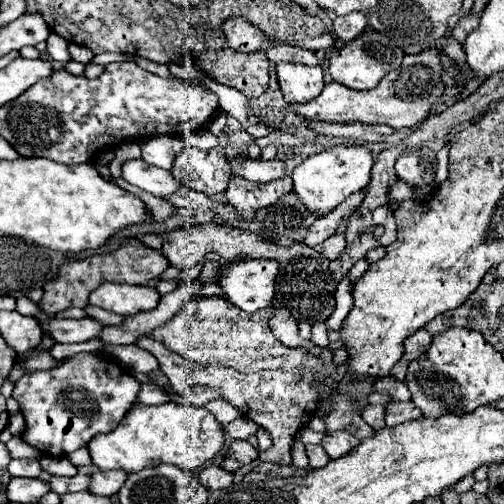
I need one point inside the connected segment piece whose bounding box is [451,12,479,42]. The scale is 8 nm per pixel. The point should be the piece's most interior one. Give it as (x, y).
(468, 22)

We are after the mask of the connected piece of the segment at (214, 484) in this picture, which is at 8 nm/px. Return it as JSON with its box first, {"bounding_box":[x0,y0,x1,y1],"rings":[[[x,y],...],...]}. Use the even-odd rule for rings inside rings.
{"bounding_box":[197,466,233,490],"rings":[[[205,466],[197,476],[199,476],[199,482],[209,486],[211,490],[227,488],[229,484],[233,484],[233,472],[227,472],[221,466]]]}

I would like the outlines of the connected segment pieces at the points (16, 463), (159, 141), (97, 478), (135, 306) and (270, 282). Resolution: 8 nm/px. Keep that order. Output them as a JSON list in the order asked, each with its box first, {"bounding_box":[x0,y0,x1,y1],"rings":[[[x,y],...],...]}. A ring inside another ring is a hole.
[{"bounding_box":[7,460,43,478],"rings":[[[11,460],[7,470],[11,476],[27,476],[27,478],[37,478],[43,472],[37,460]]]},{"bounding_box":[141,136,185,170],"rings":[[[151,136],[141,142],[141,158],[157,168],[171,170],[177,154],[185,148],[185,140],[181,136]]]},{"bounding_box":[89,470,129,496],"rings":[[[97,470],[97,472],[93,472],[93,484],[89,486],[89,490],[93,490],[93,494],[113,496],[119,492],[119,488],[127,480],[127,476],[129,474],[125,470],[111,470],[111,472]]]},{"bounding_box":[89,282,159,316],"rings":[[[105,282],[91,292],[89,302],[101,308],[107,308],[121,316],[131,316],[143,310],[153,310],[159,302],[159,292],[149,286],[131,286]]]},{"bounding_box":[219,260,279,312],"rings":[[[249,260],[231,264],[219,286],[227,294],[229,302],[245,312],[257,312],[275,304],[275,278],[279,264],[273,260]]]}]

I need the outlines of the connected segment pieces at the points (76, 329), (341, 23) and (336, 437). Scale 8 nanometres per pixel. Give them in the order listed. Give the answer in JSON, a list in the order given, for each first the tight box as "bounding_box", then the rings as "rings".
[{"bounding_box":[41,318,105,344],"rings":[[[79,318],[79,320],[51,320],[47,324],[41,324],[43,332],[55,338],[55,342],[61,344],[73,344],[73,342],[87,342],[95,338],[105,326],[95,318]]]},{"bounding_box":[333,12,367,42],"rings":[[[351,12],[349,16],[339,16],[333,20],[333,32],[343,42],[357,38],[365,28],[367,28],[367,18],[361,12]]]},{"bounding_box":[321,430,359,458],"rings":[[[337,430],[337,432],[331,432],[331,434],[325,434],[321,446],[325,448],[325,452],[331,456],[331,458],[339,458],[339,456],[345,456],[351,448],[355,448],[359,444],[359,438],[353,436],[351,432],[347,430]]]}]

